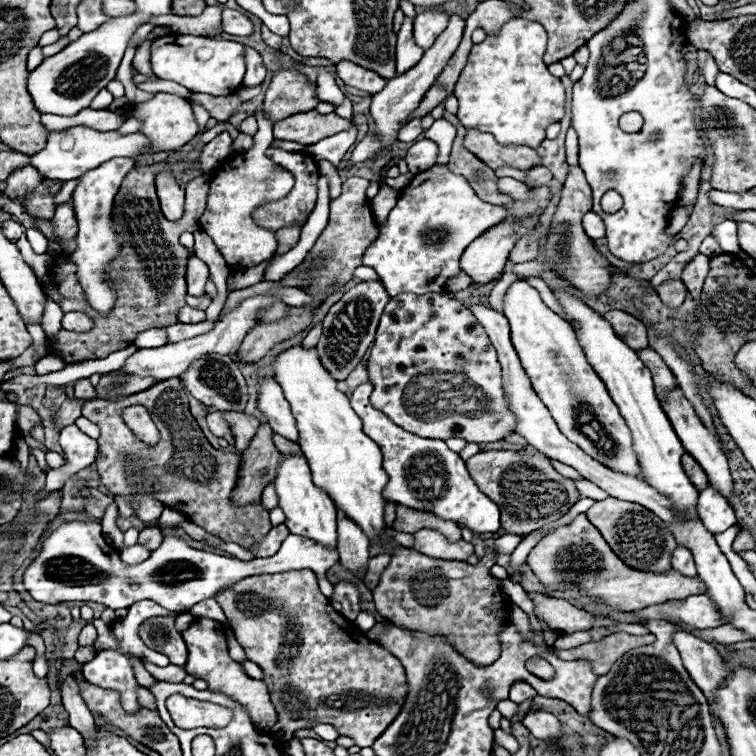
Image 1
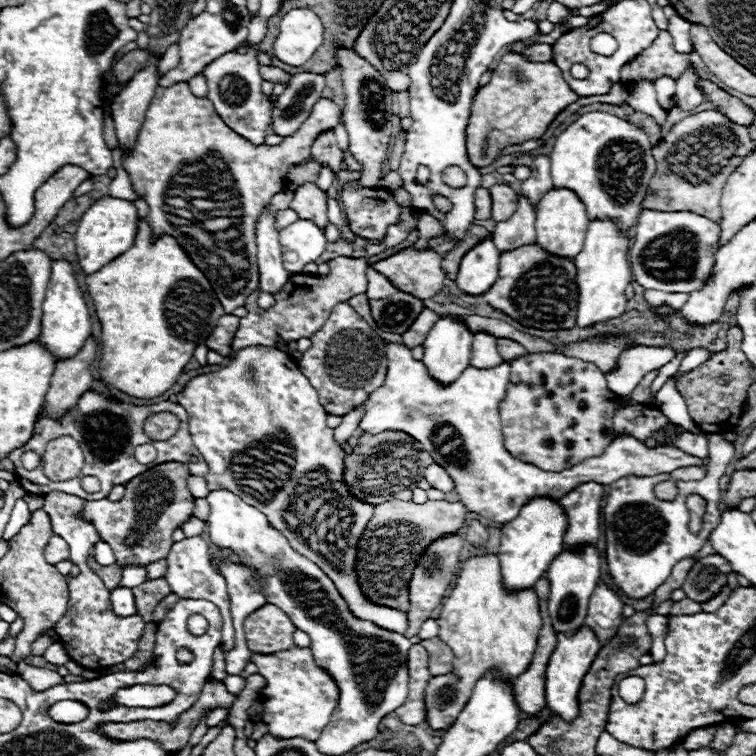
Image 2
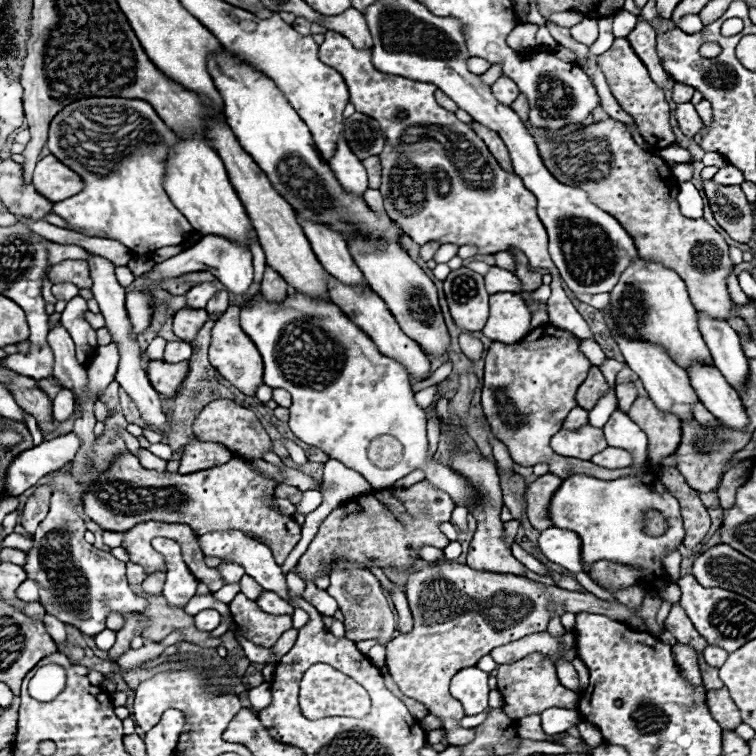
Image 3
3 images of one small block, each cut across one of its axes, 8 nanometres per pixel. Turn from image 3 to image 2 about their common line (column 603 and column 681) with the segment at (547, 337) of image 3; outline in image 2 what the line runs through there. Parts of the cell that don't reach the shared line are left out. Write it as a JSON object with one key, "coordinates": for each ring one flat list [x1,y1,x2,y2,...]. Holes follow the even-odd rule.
{"coordinates":[[688,466,674,470,670,475,674,481,701,480,705,476,705,471,698,466]]}

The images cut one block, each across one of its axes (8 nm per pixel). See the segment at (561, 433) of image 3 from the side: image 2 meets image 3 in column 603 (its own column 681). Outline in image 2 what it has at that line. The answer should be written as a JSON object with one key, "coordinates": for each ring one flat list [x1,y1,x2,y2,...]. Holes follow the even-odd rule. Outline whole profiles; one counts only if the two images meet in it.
{"coordinates":[[682,432,678,438,674,440,668,440,664,446,670,446,670,448,678,448,686,454,692,454,692,456,698,456,698,458,706,458,708,456,708,440,706,436,694,436,690,432]]}

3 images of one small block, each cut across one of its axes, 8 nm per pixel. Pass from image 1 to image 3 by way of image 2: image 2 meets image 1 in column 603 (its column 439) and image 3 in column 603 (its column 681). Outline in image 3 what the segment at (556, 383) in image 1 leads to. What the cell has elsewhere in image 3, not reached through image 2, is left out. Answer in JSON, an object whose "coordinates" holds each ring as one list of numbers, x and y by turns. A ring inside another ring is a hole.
{"coordinates":[[608,446,606,450,602,450,600,454,596,454,594,458,591,458,590,462,594,462,596,466,602,466,602,468,618,470,618,468,628,468,630,462,632,462,632,456,622,448]]}

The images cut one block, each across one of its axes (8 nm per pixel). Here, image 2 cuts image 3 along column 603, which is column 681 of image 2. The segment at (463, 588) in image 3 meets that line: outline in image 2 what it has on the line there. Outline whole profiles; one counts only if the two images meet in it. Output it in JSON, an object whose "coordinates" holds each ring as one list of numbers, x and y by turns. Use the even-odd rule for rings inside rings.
{"coordinates":[[684,598,684,600,672,604,672,612,670,614,696,614,696,612,700,612,700,602]]}

